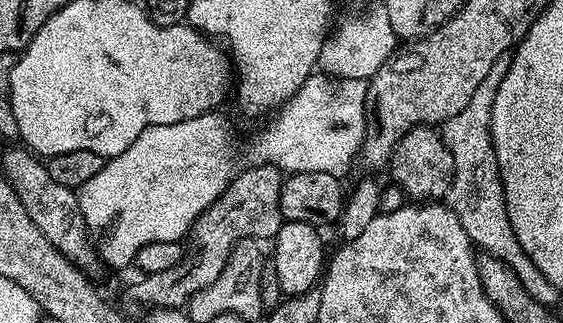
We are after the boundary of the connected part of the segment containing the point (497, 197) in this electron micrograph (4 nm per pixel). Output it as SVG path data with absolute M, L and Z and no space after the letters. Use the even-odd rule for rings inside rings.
M505 55L493 62L493 70L485 74L485 82L473 90L473 98L458 114L442 125L441 135L449 146L449 154L453 154L453 182L449 186L445 197L448 208L452 208L463 228L473 238L487 236L492 244L494 255L500 258L517 258L523 256L521 242L513 236L513 226L509 222L507 207L503 201L503 187L499 181L499 167L495 161L495 151L491 145L491 110L493 98L501 86L501 78L511 65L511 56ZM479 235L479 236L478 236Z

